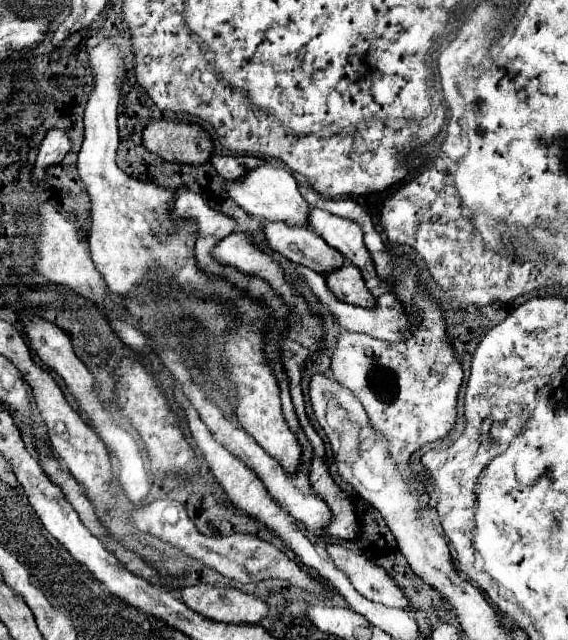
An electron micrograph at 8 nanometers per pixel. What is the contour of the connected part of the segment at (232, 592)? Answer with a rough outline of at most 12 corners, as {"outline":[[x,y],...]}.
{"outline":[[232,586],[182,590],[188,608],[216,622],[256,624],[268,604]]}

